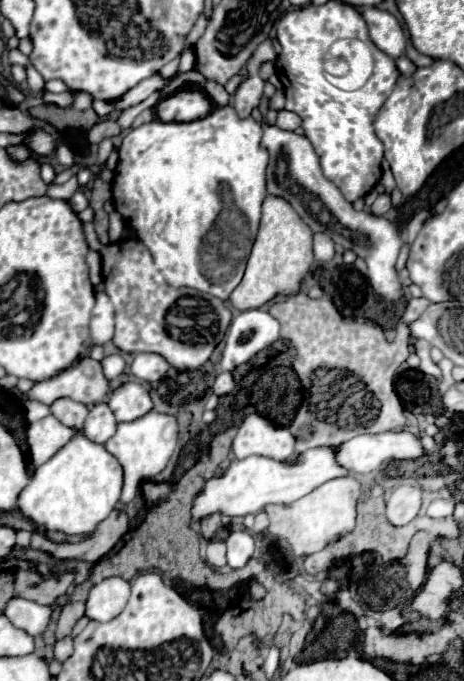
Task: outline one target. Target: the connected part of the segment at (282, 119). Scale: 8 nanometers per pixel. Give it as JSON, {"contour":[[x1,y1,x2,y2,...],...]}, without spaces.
{"contour":[[279,110,277,112,277,126,283,130,295,130,301,126,301,118,295,112,289,110]]}

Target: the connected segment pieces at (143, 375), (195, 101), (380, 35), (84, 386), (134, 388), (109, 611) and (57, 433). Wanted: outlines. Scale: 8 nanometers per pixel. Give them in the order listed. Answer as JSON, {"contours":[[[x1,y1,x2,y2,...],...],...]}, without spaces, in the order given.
{"contours":[[[135,354,135,360,129,370,141,382,157,382,165,378,169,368,171,366,167,364,167,360,159,354]],[[181,88,169,98,163,98,157,102,155,112,157,118,163,122,173,122,173,120,197,120,205,118,213,110,213,102,201,88]],[[365,8,363,18,369,26,373,44,391,58,399,58,405,52,405,34,397,18,379,8]],[[85,356,77,366,71,366,55,378,35,384,27,396,43,404,51,404,55,398,69,396,85,406,95,406,103,402,109,392,109,380,103,374,101,362]],[[125,382,115,388,109,394,107,404,113,410,117,422,133,422,153,408,149,392,137,382]],[[113,576,95,584,87,598,85,616,97,622,109,622,123,612,129,598,129,582]],[[45,416,43,420,29,424,27,444,33,464,41,466,43,462,47,462,61,446,65,446,77,434,79,430,61,424,55,416]]]}

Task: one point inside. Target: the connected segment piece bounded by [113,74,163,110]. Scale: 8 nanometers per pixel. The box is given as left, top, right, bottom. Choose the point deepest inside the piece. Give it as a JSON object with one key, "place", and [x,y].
{"place":[143,89]}

